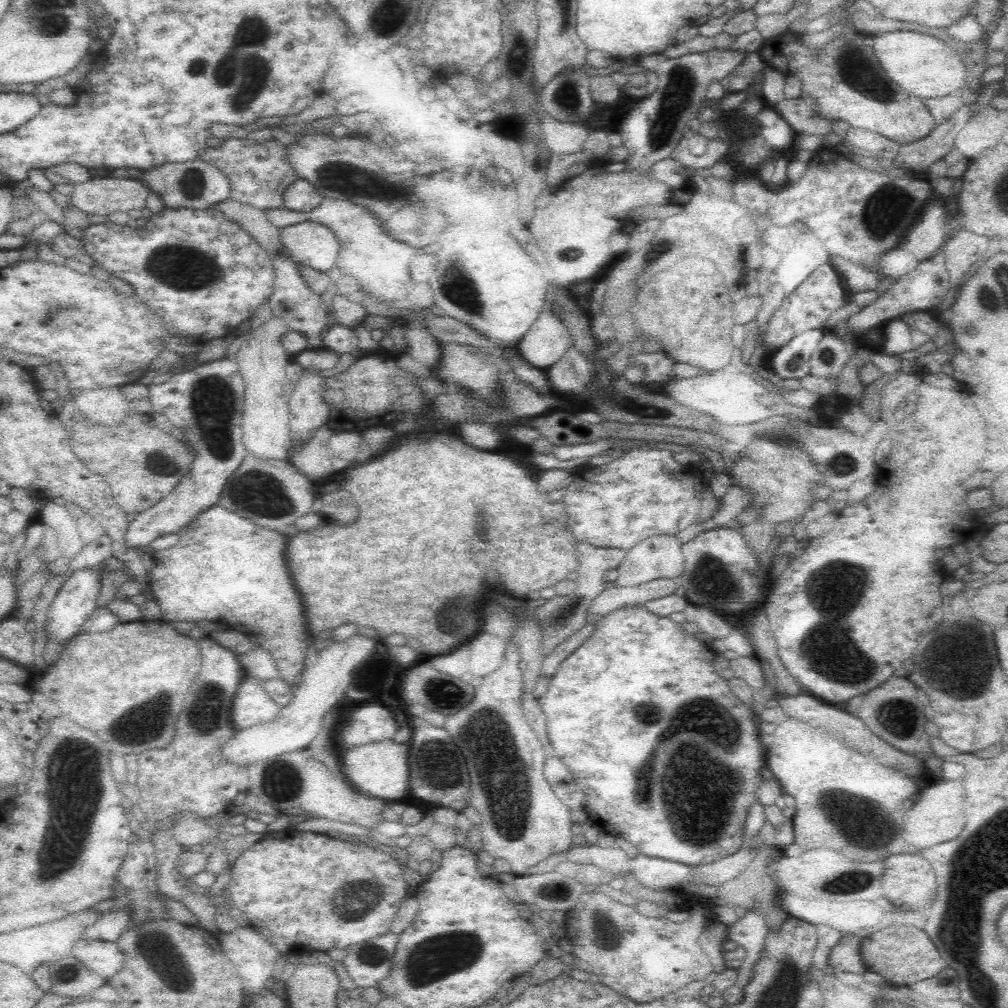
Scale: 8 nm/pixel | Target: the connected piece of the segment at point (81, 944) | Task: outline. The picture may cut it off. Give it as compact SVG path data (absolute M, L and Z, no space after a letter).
M79 938L75 945L70 952L71 958L84 964L104 980L108 980L121 969L123 952L119 949L117 942Z

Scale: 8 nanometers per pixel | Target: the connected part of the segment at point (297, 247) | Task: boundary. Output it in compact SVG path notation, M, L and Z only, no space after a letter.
M302 221L277 230L285 250L300 264L335 273L338 239L330 228L314 221Z

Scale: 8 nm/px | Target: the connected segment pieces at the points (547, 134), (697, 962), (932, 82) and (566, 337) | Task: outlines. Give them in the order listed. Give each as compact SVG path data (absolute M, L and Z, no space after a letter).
M551 119L543 121L542 131L545 142L554 155L583 151L583 146L591 134L586 125L566 124Z
M586 889L572 910L566 913L567 941L561 948L569 951L573 958L578 957L587 964L587 969L594 972L592 980L600 980L602 984L636 1002L653 1001L673 993L678 988L684 988L690 982L710 980L715 973L711 960L697 941L703 931L698 918L692 919L694 924L690 924L690 920L670 922L662 916L660 918L652 918L652 916L655 916L652 908L642 904L633 895L623 897L613 895L605 889Z
M896 30L896 32L880 32L870 38L873 50L877 56L880 65L884 68L887 76L902 86L903 90L914 94L920 98L942 98L953 93L962 93L966 84L966 66L962 63L962 59L957 55L955 48L948 48L944 44L947 40L942 36L942 40L934 38L934 36L926 36L926 34L918 34L918 32L906 32L906 30Z
M546 308L538 315L534 324L522 336L521 341L515 344L515 350L524 358L530 366L534 368L546 369L552 366L556 361L560 360L568 347L572 345L570 333L566 327L550 312L546 312Z

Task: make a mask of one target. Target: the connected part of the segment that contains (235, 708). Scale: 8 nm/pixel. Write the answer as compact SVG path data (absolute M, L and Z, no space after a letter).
M244 672L238 692L232 699L229 719L234 728L242 730L275 719L280 709L281 706L260 687L257 678Z

